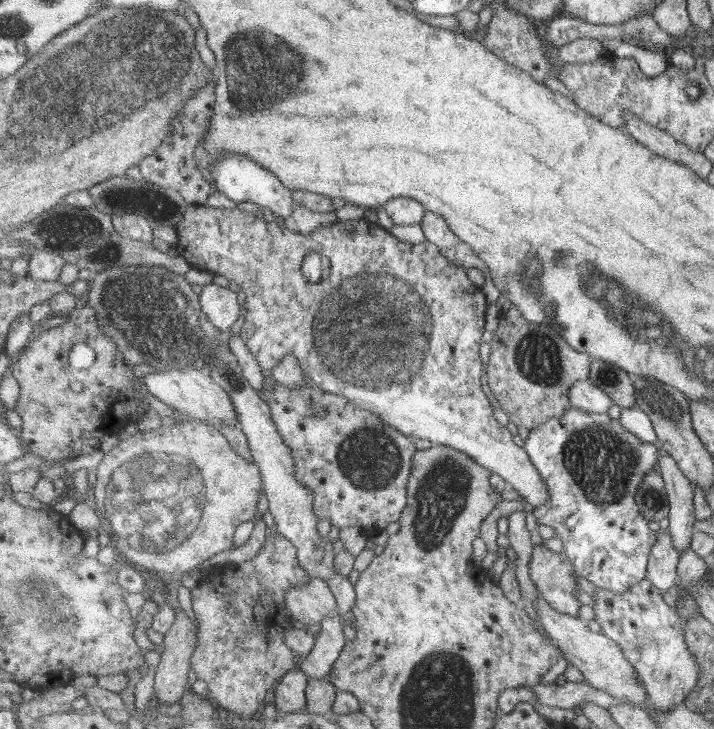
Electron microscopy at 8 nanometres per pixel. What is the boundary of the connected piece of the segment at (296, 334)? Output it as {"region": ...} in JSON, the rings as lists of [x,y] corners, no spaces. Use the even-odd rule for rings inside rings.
{"region":[[[207,204],[189,205],[185,218],[176,225],[179,234],[179,243],[177,250],[179,254],[191,265],[191,267],[203,269],[212,274],[219,274],[227,278],[229,282],[238,284],[242,293],[242,300],[245,307],[244,323],[241,328],[241,335],[247,343],[247,347],[257,357],[263,369],[273,370],[278,366],[278,362],[285,355],[293,354],[301,363],[305,374],[309,376],[314,383],[325,392],[335,393],[339,396],[347,397],[351,403],[365,409],[383,420],[383,423],[395,427],[403,434],[417,436],[431,440],[434,444],[455,447],[471,455],[479,464],[485,468],[491,469],[493,475],[499,479],[509,482],[515,490],[523,496],[533,507],[543,505],[551,499],[551,490],[547,482],[543,480],[542,473],[533,464],[531,457],[527,454],[524,447],[515,444],[513,434],[509,433],[504,426],[497,422],[495,410],[489,402],[489,394],[483,390],[483,362],[481,362],[481,338],[485,336],[485,312],[487,312],[487,298],[483,294],[481,287],[477,287],[469,280],[467,269],[455,265],[447,260],[446,254],[441,254],[439,246],[427,241],[422,244],[409,244],[396,238],[389,230],[384,229],[377,223],[363,221],[363,219],[354,221],[337,220],[333,224],[321,226],[315,229],[309,236],[303,236],[281,226],[275,219],[269,217],[265,220],[263,216],[257,216],[251,212],[244,212],[239,208],[221,209],[213,208]],[[309,253],[321,253],[329,256],[331,259],[331,274],[329,278],[321,282],[309,282],[303,274],[303,261]]]}

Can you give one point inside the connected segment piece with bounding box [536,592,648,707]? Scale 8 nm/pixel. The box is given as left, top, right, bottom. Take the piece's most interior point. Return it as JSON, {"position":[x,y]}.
{"position":[601,661]}

